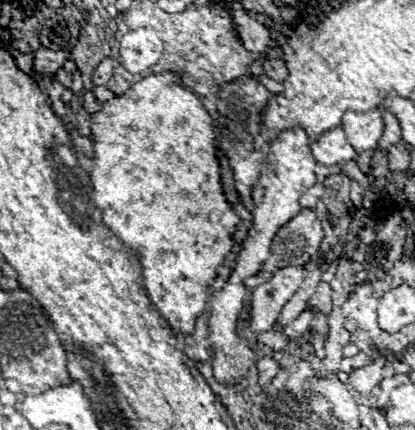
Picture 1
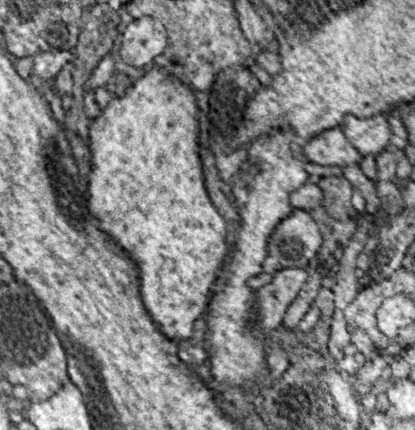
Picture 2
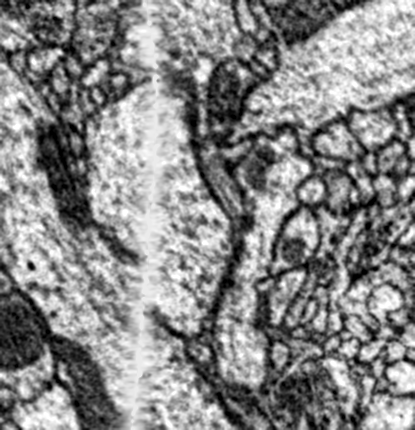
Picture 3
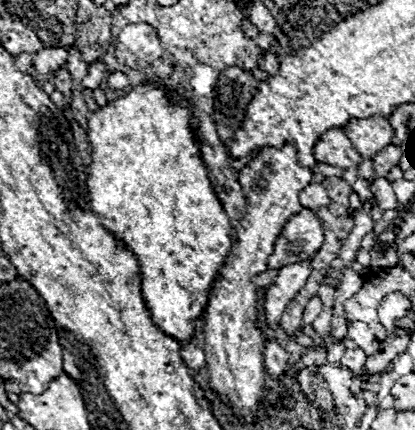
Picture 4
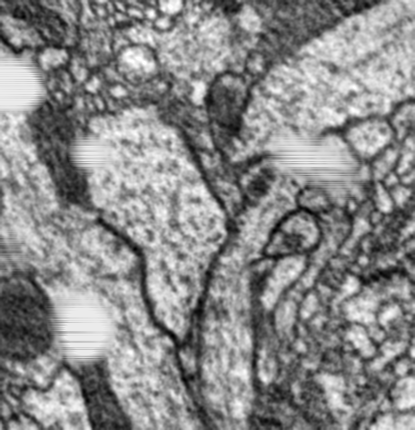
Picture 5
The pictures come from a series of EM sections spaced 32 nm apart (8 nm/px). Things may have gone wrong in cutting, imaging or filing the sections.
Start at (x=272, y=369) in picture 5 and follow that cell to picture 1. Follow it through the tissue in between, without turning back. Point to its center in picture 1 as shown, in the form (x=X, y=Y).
(x=268, y=367)

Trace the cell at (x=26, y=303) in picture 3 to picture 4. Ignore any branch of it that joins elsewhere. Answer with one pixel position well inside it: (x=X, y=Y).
(x=17, y=334)

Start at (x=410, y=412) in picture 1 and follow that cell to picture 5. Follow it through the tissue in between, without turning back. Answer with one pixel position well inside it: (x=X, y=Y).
(x=408, y=392)

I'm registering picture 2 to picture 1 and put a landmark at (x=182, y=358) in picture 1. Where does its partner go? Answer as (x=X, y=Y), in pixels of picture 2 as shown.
(x=173, y=360)

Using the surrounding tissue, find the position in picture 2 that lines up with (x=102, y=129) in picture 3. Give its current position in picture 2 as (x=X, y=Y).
(x=107, y=131)

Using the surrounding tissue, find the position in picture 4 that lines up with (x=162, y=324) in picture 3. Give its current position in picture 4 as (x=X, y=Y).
(x=157, y=326)

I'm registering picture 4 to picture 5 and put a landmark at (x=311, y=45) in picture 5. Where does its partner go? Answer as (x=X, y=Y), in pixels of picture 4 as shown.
(x=316, y=50)

